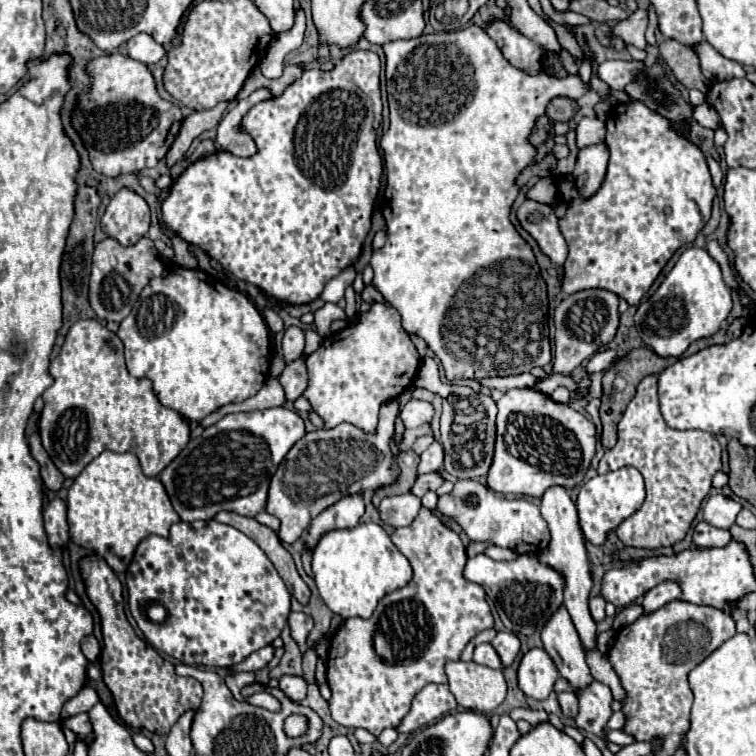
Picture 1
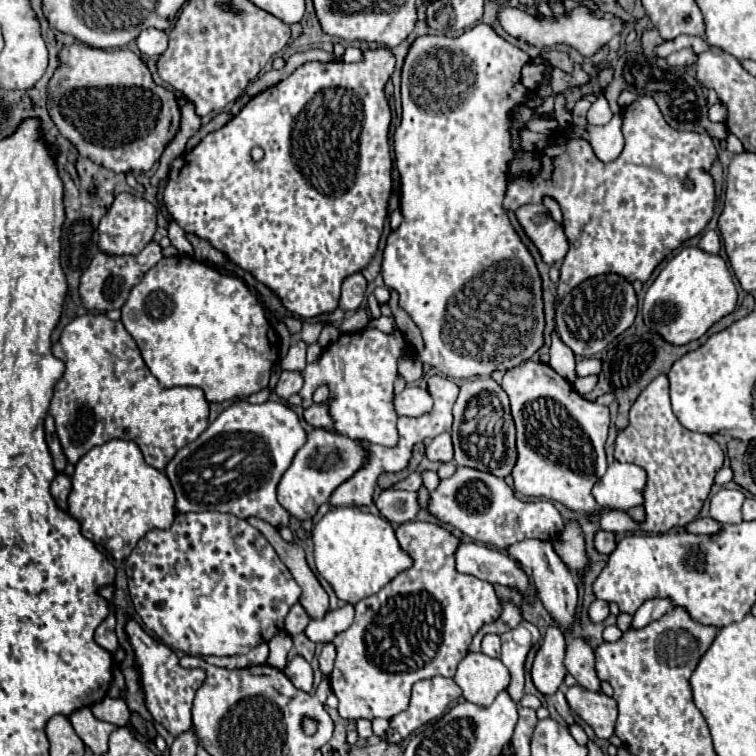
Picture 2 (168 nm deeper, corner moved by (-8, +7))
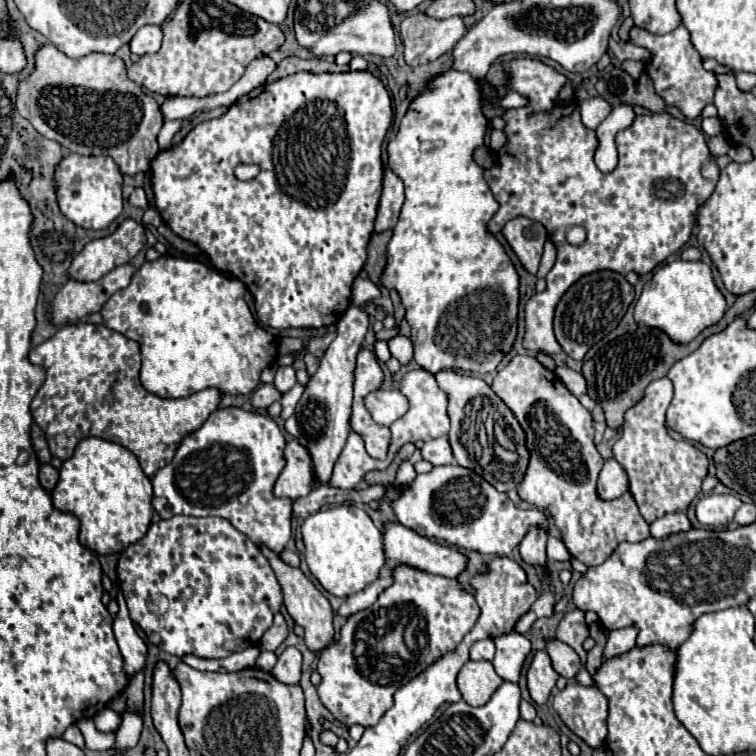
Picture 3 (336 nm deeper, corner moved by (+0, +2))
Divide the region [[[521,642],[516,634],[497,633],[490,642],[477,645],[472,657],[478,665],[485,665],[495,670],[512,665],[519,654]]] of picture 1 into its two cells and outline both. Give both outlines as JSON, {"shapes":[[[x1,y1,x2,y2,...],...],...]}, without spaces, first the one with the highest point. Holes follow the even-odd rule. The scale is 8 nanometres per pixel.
{"shapes":[[[497,633,490,643,495,648,495,651,497,651,497,654,499,654,501,664,504,667,512,665,513,660,519,654,521,648,521,642,518,636,510,633]],[[490,642,477,645,472,659,475,663,478,663,478,665,485,665,485,667,491,669,502,670,502,668,504,668,504,665,501,664,499,654,497,654,497,651,491,646]]]}

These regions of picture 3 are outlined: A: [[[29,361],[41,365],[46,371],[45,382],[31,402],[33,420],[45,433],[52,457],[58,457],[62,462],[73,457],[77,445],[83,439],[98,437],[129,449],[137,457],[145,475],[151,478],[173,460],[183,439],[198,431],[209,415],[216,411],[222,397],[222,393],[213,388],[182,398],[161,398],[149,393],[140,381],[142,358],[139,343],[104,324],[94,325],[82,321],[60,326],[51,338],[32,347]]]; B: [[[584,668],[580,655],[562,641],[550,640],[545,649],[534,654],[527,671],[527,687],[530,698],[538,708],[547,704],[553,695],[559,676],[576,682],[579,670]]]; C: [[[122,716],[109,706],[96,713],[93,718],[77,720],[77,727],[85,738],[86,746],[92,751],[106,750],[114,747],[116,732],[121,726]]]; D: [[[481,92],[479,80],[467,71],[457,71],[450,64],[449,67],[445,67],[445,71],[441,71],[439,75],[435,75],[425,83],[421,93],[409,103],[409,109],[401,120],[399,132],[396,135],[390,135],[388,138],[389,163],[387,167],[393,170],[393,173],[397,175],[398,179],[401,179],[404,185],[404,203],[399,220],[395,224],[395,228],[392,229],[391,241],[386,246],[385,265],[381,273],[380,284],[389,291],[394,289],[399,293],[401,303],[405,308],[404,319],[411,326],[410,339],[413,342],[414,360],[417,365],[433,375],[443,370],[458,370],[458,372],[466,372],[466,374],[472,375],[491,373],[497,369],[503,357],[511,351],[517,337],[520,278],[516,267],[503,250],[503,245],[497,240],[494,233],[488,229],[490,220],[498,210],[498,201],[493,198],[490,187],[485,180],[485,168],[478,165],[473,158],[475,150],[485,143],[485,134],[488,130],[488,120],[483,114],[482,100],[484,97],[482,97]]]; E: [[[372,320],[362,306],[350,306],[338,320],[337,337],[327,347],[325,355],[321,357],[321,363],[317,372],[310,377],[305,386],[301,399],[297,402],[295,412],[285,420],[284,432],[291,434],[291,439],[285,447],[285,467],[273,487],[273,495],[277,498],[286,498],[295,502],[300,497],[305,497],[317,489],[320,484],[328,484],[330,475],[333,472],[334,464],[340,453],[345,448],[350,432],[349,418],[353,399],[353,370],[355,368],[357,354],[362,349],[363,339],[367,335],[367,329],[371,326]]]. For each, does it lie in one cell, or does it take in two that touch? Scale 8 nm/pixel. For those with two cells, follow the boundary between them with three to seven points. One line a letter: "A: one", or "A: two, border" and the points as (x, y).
A: one
B: two, border (546, 648), (552, 668), (559, 675)
C: two, border (92, 718), (91, 720), (100, 730), (115, 733)
D: one
E: two, border (295, 439), (307, 448), (312, 458), (312, 468), (315, 472), (316, 481), (319, 484)

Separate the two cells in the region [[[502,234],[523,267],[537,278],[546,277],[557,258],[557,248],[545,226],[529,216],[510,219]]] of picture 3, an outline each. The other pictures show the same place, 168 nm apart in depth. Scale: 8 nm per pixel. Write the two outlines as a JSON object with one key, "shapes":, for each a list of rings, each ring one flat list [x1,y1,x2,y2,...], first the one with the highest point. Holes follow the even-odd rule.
{"shapes":[[[529,216,514,217,505,223,502,234,526,271,536,275,548,239,545,226]],[[548,234,548,239,546,239,544,243,544,250,540,261,540,267,536,273,536,277,546,277,547,273,549,273,551,268,553,268,553,264,555,264,556,258,557,248,553,242,552,236]]]}

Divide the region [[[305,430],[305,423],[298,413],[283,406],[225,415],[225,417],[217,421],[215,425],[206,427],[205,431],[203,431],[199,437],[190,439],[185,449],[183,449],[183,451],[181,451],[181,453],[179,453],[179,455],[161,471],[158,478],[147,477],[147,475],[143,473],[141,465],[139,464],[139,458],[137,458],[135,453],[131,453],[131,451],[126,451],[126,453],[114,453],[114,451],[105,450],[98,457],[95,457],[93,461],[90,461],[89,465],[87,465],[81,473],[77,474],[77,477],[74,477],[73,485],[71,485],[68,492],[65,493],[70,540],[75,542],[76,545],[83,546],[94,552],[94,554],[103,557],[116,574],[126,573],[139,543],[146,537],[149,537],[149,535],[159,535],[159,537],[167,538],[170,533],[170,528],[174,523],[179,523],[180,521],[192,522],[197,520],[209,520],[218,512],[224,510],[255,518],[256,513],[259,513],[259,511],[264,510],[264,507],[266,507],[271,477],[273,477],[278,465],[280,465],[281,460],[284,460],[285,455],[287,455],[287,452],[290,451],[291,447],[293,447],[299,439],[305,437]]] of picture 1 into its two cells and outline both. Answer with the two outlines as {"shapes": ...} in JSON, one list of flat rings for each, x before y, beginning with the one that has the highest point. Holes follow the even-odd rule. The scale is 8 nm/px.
{"shapes":[[[283,406,225,415,215,425,206,427,199,437,190,439,185,449,161,471,158,479,181,521,209,520,224,510,255,518,256,513,266,507,271,477,291,447,305,437,305,430,305,423,298,413]],[[105,450,74,477,73,485,65,493,70,540,103,557,117,573,126,573,139,543,149,535,167,538,170,528,181,519,177,516,164,485,156,477,147,477,135,453,114,453]]]}

